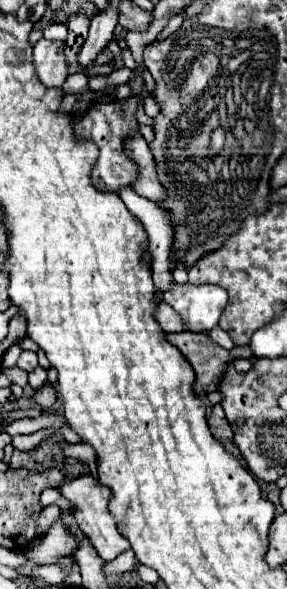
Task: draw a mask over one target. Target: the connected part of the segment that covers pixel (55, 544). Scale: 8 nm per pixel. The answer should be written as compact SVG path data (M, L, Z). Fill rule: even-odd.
M57 519L49 531L25 551L25 555L41 565L51 565L63 557L71 557L79 547L77 537L67 529L67 525Z

